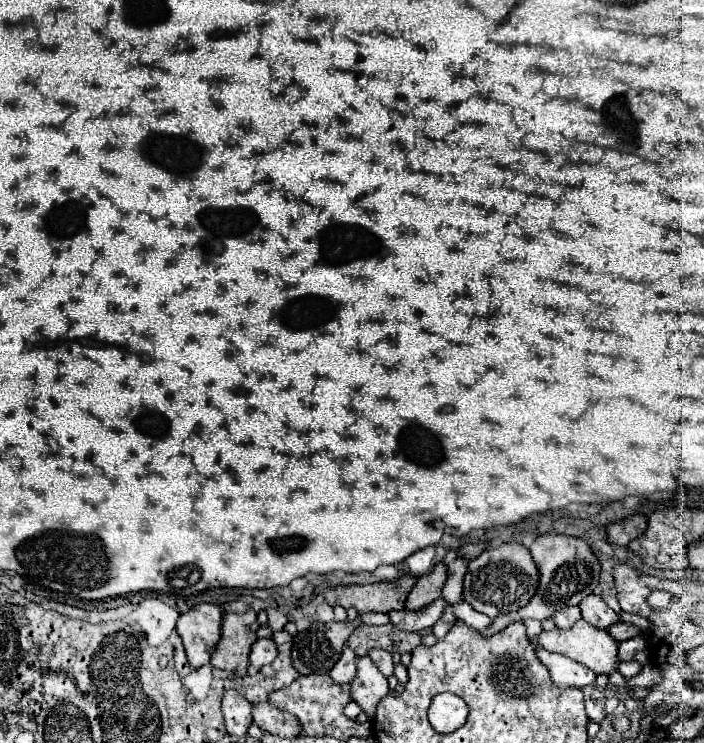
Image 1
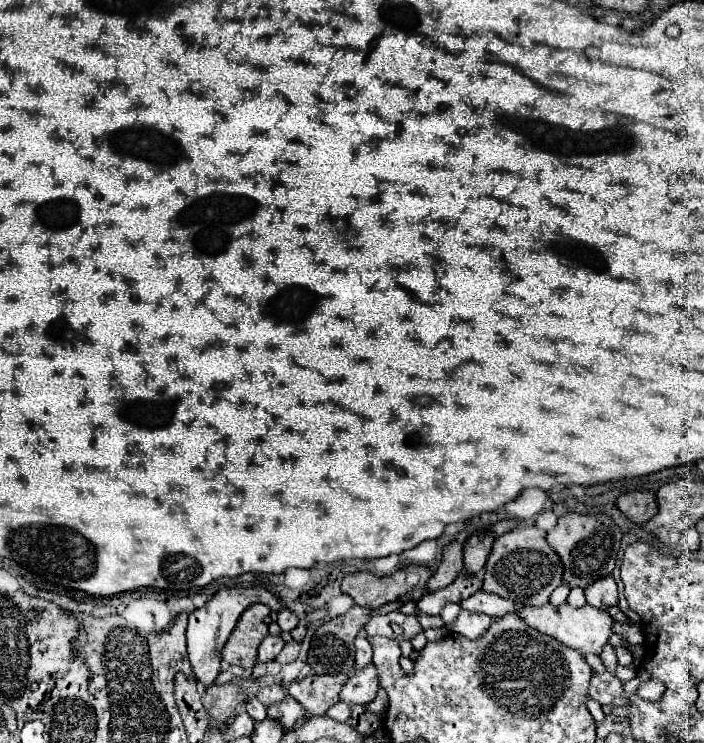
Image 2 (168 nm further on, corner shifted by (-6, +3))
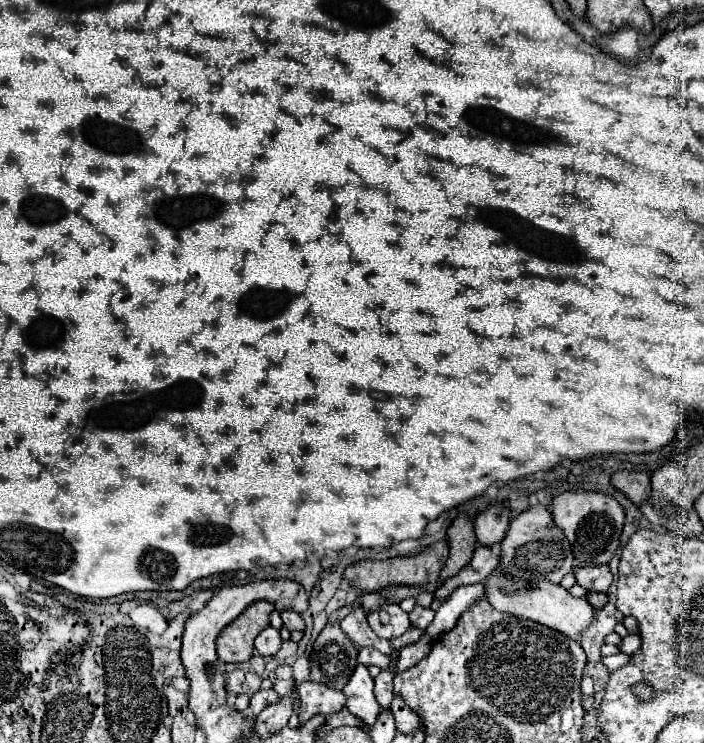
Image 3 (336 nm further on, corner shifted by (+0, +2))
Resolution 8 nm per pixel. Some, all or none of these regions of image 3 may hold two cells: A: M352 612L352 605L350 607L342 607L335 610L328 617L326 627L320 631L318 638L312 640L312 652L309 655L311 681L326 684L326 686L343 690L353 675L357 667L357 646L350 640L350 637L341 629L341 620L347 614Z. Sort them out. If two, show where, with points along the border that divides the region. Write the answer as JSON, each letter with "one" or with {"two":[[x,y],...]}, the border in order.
{"A":"one"}

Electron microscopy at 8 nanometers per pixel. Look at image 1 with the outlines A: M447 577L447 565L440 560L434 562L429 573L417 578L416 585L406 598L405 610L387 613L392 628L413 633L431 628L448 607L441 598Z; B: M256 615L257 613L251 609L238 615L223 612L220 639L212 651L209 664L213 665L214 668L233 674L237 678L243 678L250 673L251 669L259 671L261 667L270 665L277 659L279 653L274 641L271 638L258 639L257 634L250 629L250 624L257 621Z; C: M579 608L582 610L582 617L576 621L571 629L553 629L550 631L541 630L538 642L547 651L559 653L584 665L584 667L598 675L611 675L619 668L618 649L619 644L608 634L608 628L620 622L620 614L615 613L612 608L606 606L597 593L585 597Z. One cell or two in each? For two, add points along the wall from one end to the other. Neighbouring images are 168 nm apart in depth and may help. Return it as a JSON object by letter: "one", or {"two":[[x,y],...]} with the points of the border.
{"A":{"two":[[440,598],[433,600],[418,611],[405,610]]},"B":{"two":[[257,638],[249,651],[248,665],[250,669]]},"C":{"two":[[582,619],[596,628],[607,630]]}}

